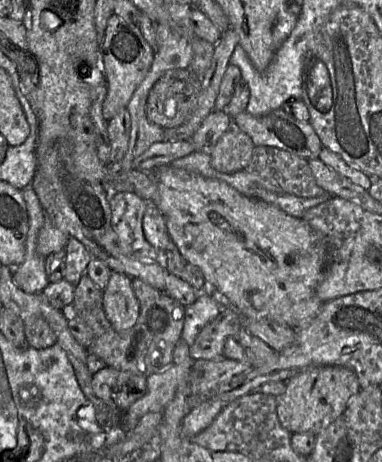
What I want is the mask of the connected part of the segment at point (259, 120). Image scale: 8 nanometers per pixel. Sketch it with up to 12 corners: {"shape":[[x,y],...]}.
{"shape":[[282,107],[262,116],[246,110],[233,125],[256,146],[319,158],[311,124]]}

